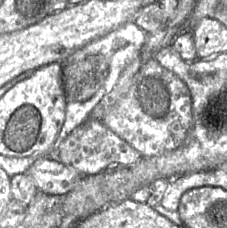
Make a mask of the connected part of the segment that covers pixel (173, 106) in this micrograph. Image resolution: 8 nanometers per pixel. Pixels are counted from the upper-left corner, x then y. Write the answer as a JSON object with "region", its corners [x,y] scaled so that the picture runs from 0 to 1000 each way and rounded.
{"region":[[[683,259],[621,289],[564,399],[524,430],[445,531],[630,689],[784,649],[846,544],[846,430],[824,373]]]}

